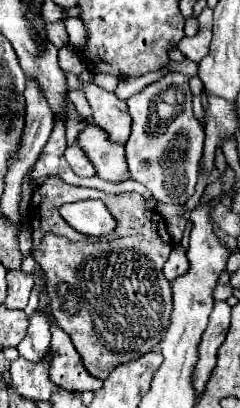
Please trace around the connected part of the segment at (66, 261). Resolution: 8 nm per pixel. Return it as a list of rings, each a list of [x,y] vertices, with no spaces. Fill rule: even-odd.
[[[48,176],[48,180],[40,184],[32,194],[30,226],[32,256],[46,274],[46,292],[50,298],[48,310],[54,322],[72,338],[74,348],[82,356],[82,362],[92,376],[106,380],[112,368],[116,368],[118,364],[132,362],[160,344],[162,332],[168,328],[172,312],[172,290],[170,282],[162,272],[162,266],[172,250],[172,238],[166,230],[166,220],[158,212],[146,210],[144,198],[138,192],[108,194],[96,188],[70,186],[58,176]],[[86,198],[98,198],[108,206],[108,210],[112,210],[118,222],[118,230],[112,232],[108,238],[88,238],[84,234],[78,234],[58,214],[58,208],[62,204]]]

